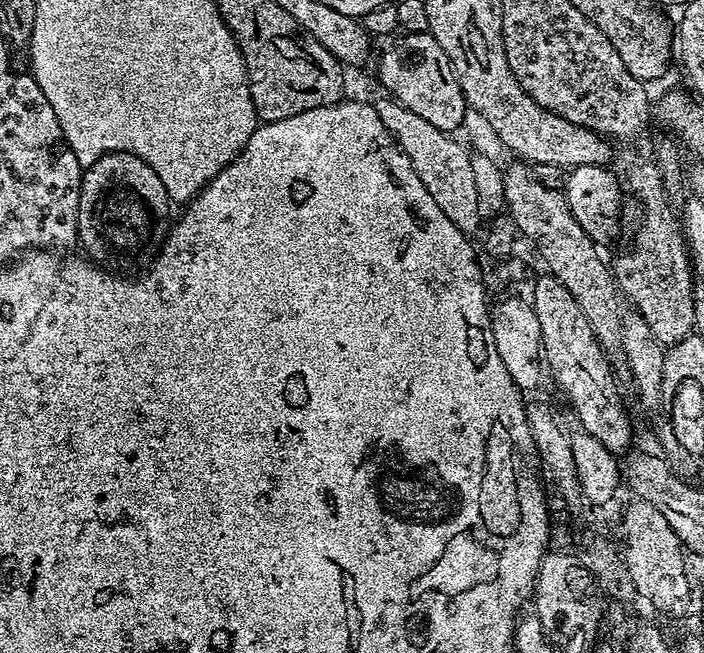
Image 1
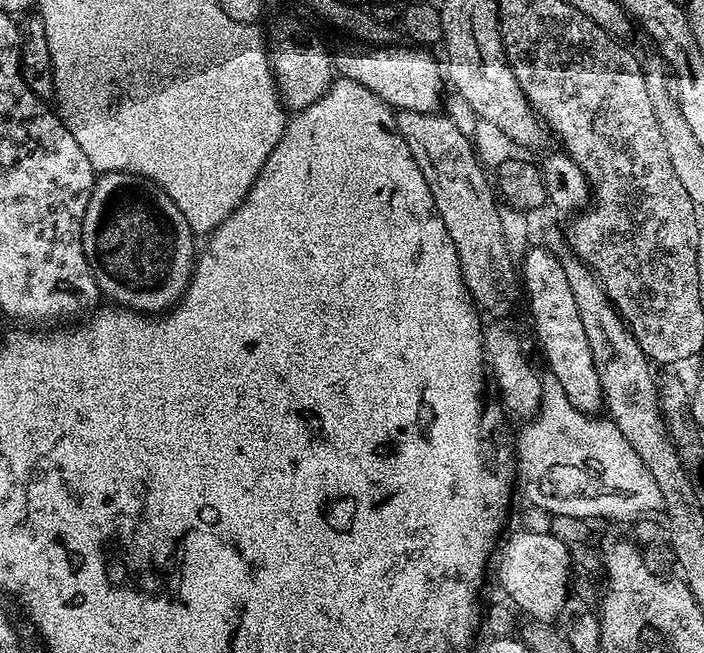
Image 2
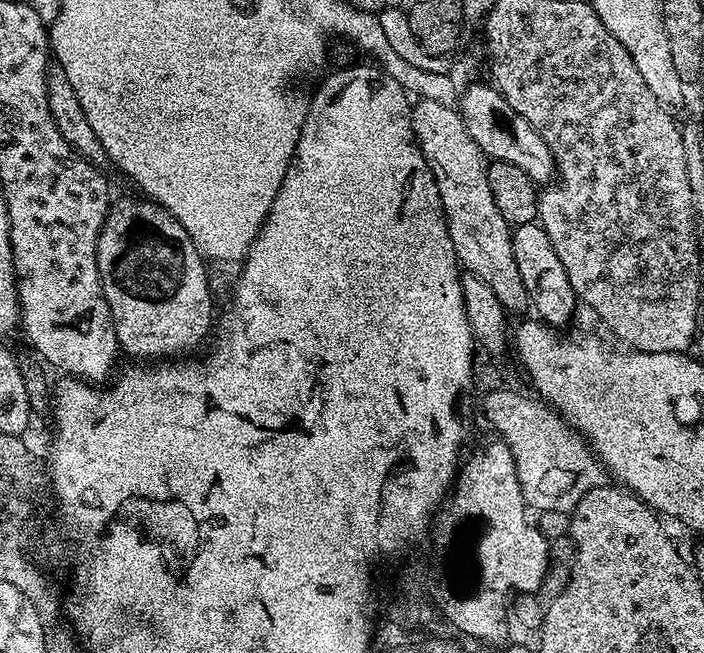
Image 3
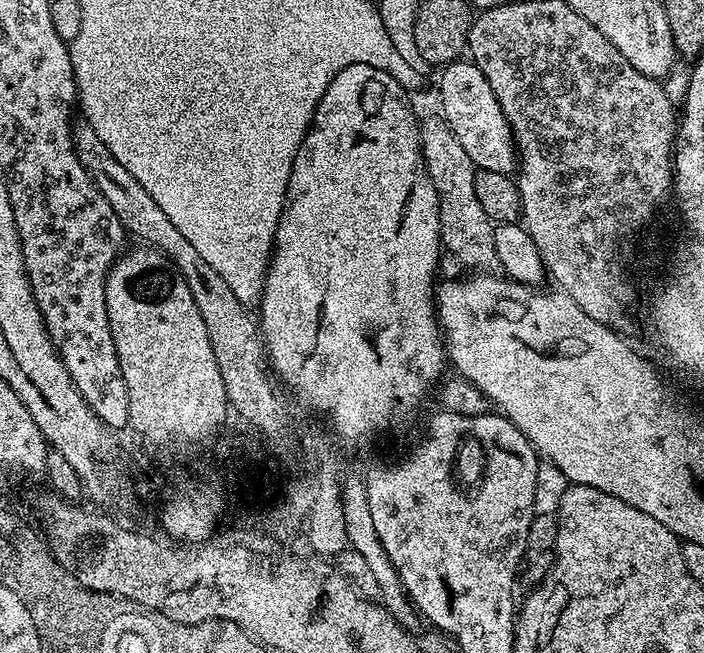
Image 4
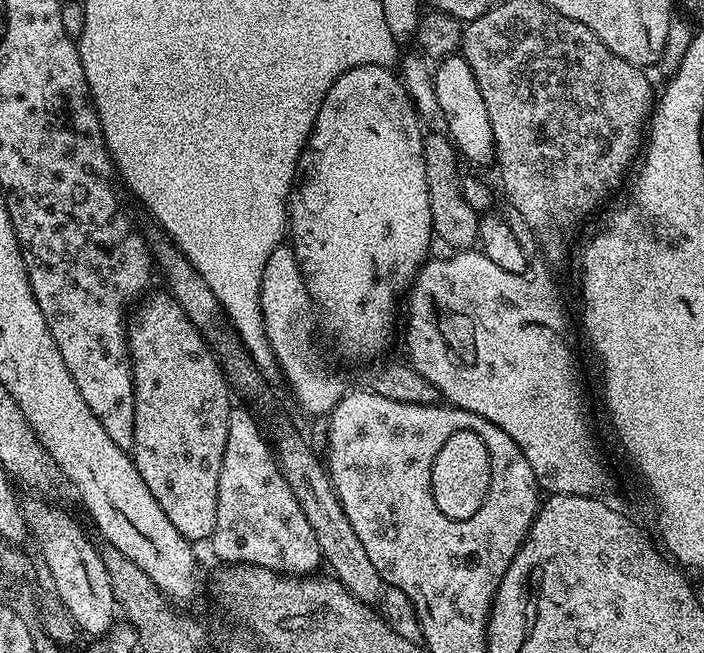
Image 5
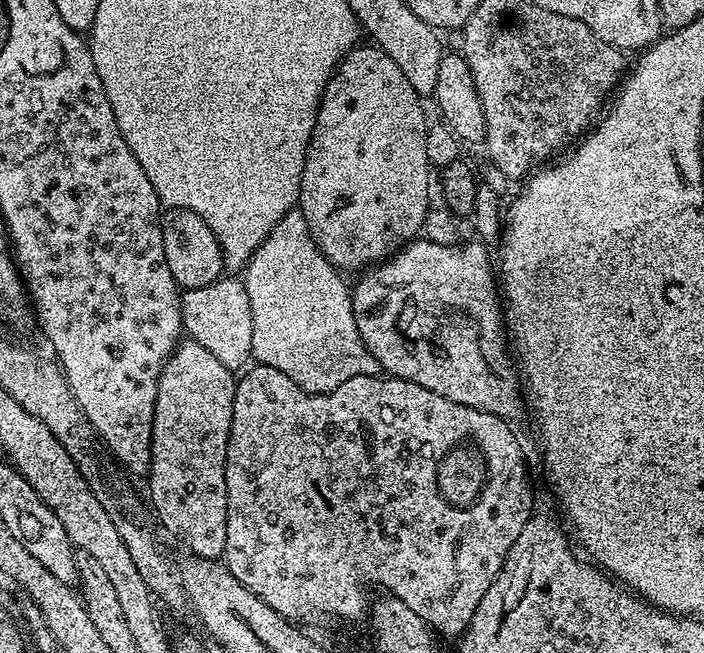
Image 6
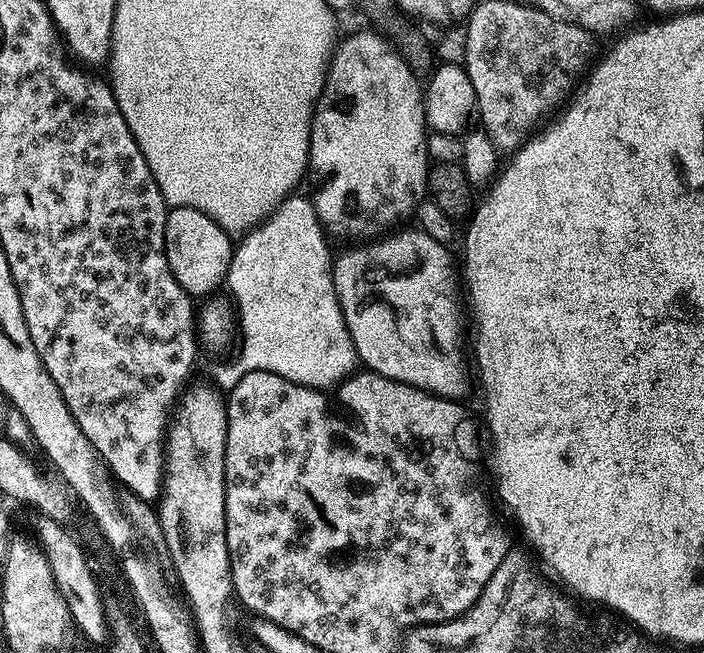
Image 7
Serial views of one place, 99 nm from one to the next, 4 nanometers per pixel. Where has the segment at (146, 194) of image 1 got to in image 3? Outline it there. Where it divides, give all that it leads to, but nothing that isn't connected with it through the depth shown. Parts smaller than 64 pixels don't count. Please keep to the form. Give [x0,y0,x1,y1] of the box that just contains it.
[96,196,214,362]

